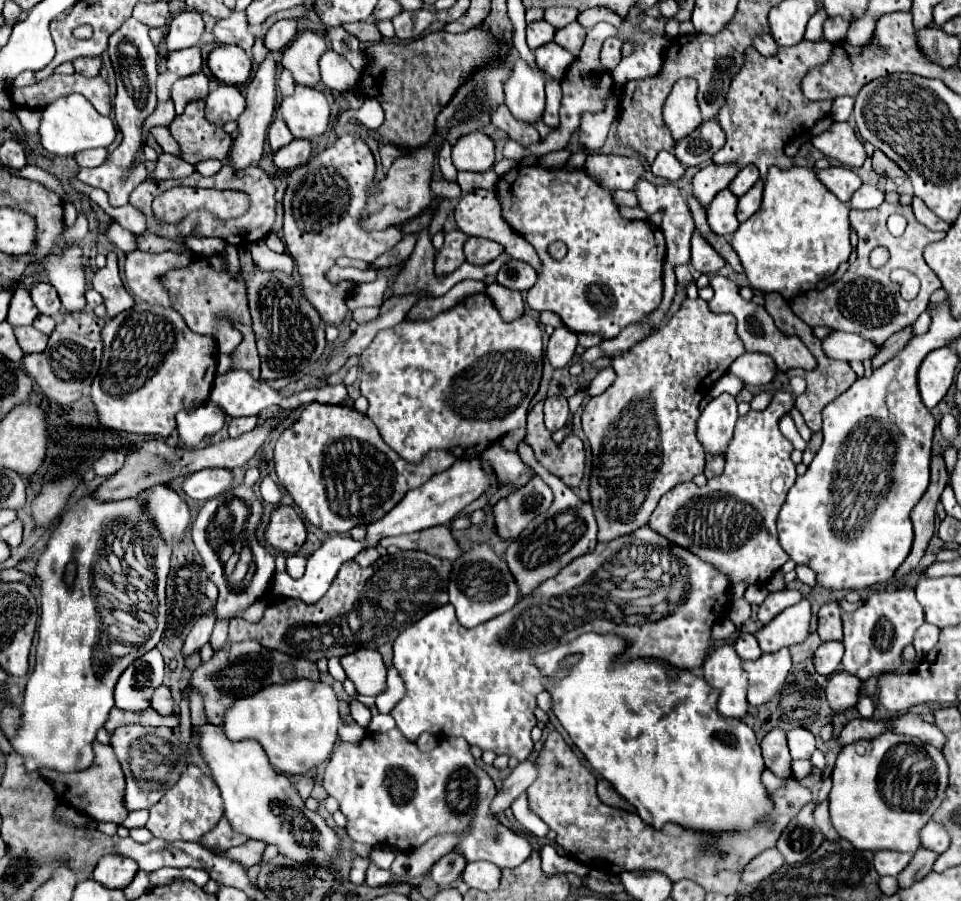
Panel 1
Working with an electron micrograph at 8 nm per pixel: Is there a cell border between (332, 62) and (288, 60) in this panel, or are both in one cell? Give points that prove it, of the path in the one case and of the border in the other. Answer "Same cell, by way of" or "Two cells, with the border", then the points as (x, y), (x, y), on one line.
Two cells, with the border (321, 81), (319, 62), (322, 58), (322, 55), (324, 55), (324, 53), (328, 51), (330, 47)

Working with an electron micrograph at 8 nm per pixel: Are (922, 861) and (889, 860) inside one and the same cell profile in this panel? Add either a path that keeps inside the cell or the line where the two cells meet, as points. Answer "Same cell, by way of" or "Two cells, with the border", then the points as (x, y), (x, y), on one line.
Two cells, with the border (897, 877), (908, 866), (908, 863), (910, 863), (910, 861), (912, 860), (913, 854)

